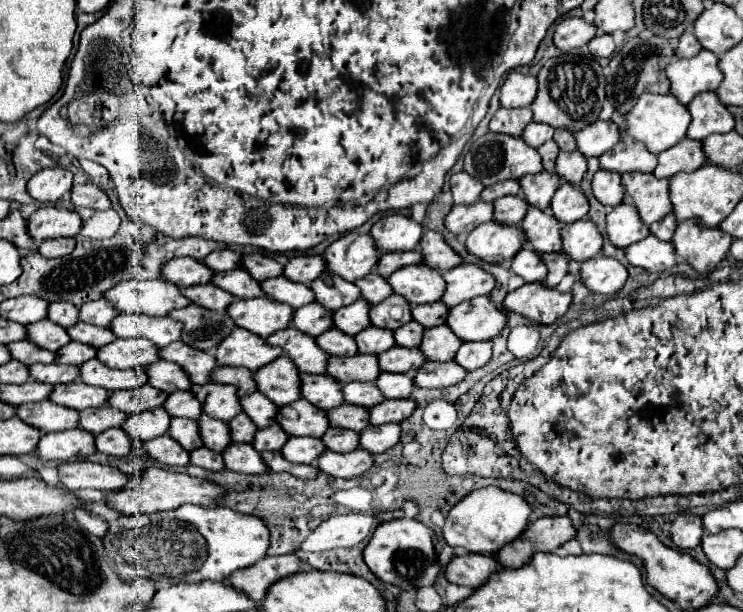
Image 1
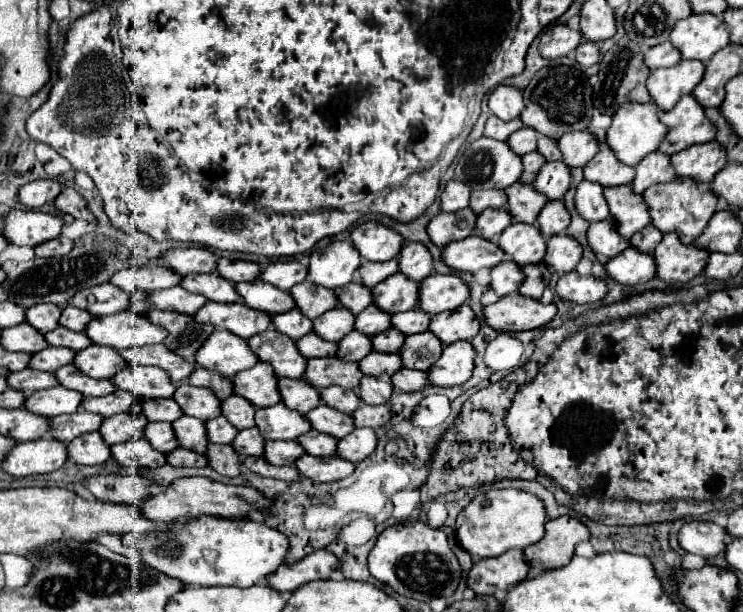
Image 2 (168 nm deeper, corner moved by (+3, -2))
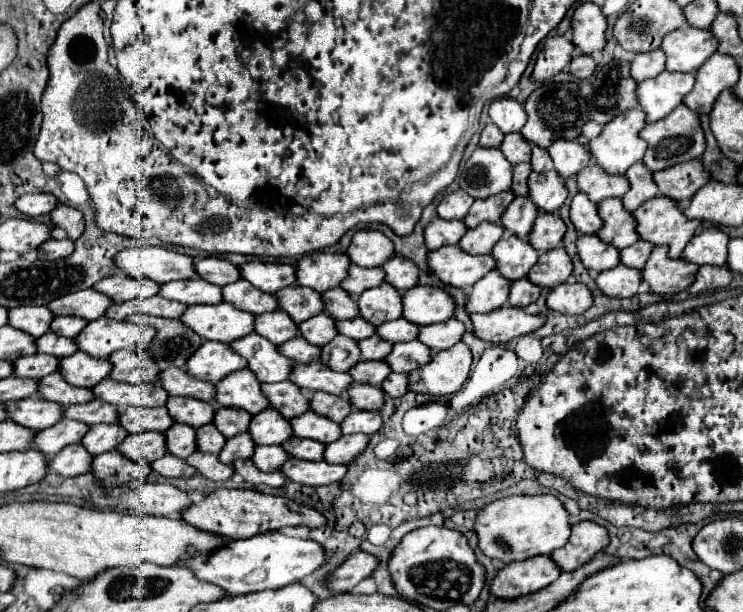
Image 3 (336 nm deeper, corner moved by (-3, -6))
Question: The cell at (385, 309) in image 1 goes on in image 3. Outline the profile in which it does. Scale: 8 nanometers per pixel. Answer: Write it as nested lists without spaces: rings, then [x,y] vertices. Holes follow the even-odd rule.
[[[357,316],[355,320],[341,320],[337,322],[337,330],[353,340],[363,340],[363,338],[371,338],[375,334],[375,326],[367,324],[367,320],[363,320],[361,316]]]

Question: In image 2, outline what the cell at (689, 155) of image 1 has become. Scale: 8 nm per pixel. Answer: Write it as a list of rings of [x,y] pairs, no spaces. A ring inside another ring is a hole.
[[[651,152],[635,166],[635,178],[631,182],[631,190],[635,194],[643,194],[649,186],[671,182],[675,178],[677,176],[673,176],[673,168],[669,168],[669,156]]]

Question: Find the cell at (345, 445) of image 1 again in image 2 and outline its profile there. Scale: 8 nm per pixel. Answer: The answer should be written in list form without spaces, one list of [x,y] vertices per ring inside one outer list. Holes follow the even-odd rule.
[[[313,430],[301,434],[297,438],[297,442],[311,456],[333,456],[335,454],[335,448],[337,448],[337,440],[321,434],[321,432],[313,432]]]

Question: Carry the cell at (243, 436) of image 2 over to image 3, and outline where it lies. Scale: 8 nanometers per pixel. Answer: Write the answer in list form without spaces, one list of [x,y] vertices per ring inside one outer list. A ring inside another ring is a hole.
[[[243,432],[225,442],[223,450],[219,452],[219,460],[225,464],[231,464],[231,460],[237,460],[237,458],[245,458],[245,460],[251,458],[251,452],[255,452],[255,444],[251,444],[251,436]]]

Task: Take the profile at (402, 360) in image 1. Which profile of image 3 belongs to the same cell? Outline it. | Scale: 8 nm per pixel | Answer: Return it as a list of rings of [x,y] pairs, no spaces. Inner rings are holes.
[[[363,360],[363,362],[355,364],[355,368],[351,368],[349,374],[353,376],[355,382],[381,386],[383,380],[391,374],[391,368],[385,364],[385,360],[367,360],[367,362]]]

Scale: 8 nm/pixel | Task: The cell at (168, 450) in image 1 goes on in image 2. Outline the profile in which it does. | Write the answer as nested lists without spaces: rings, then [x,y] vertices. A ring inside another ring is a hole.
[[[143,438],[123,444],[113,444],[111,456],[117,460],[117,464],[129,468],[157,468],[165,464],[165,454],[153,450],[149,442],[145,442]]]

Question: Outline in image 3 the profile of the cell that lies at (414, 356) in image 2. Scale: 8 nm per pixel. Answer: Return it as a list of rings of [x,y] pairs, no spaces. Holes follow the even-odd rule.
[[[411,340],[411,342],[403,342],[403,344],[395,344],[393,352],[385,358],[385,362],[391,366],[393,372],[413,372],[415,366],[419,364],[427,364],[427,360],[431,360],[433,352],[419,340]]]

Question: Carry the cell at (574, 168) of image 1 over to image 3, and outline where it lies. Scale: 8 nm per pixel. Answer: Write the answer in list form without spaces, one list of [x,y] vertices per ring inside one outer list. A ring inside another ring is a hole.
[[[533,172],[529,176],[529,198],[533,204],[545,212],[557,212],[567,200],[569,192],[565,180],[555,172]]]

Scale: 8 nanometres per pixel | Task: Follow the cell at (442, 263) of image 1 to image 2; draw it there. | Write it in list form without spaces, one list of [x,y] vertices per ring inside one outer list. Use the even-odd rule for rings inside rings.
[[[419,242],[403,244],[401,252],[397,256],[397,262],[399,262],[399,272],[405,274],[413,282],[421,282],[433,270],[429,250]]]

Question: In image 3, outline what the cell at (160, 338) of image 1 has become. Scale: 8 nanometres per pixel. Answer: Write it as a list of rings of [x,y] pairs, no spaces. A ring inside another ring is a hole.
[[[107,316],[89,322],[75,338],[79,350],[95,356],[109,358],[111,352],[123,348],[151,348],[153,328],[141,328],[133,322],[119,322]]]

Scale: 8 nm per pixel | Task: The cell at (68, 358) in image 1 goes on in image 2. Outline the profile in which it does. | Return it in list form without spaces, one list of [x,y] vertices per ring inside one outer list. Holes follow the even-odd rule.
[[[45,348],[41,352],[31,354],[29,368],[53,374],[57,368],[61,368],[65,364],[71,364],[73,356],[75,356],[75,352],[69,350],[69,348]]]

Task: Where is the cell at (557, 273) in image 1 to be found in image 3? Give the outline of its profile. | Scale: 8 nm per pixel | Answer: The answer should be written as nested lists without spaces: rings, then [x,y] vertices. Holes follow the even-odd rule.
[[[515,280],[511,284],[511,294],[509,294],[509,304],[517,308],[525,308],[531,302],[535,302],[541,296],[541,288],[537,284],[531,284],[531,280]]]

